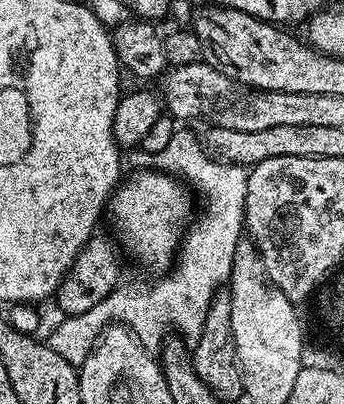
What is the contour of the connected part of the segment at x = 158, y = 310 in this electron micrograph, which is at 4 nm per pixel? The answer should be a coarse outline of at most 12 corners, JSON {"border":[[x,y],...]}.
{"border":[[190,127],[164,167],[204,198],[176,264],[121,282],[47,344],[75,367],[112,324],[197,340],[244,235],[249,168]]}

